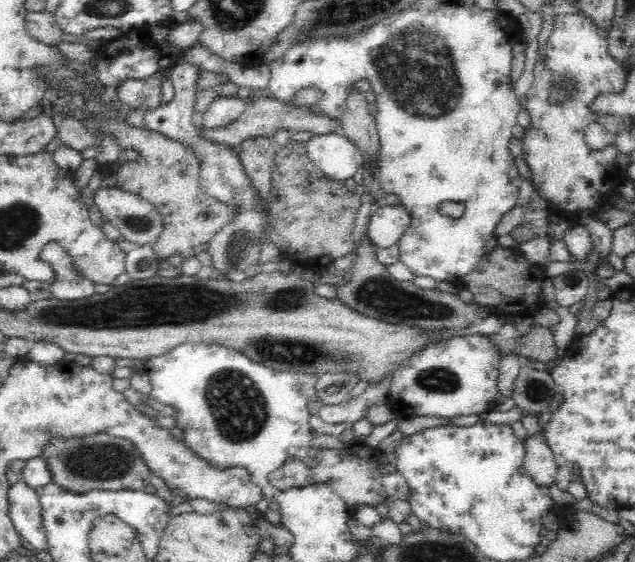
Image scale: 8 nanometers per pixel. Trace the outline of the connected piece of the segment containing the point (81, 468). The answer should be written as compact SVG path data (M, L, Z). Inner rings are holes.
M104 433L89 437L54 439L45 446L41 456L50 468L54 483L80 494L91 490L142 490L150 484L153 476L132 442Z

